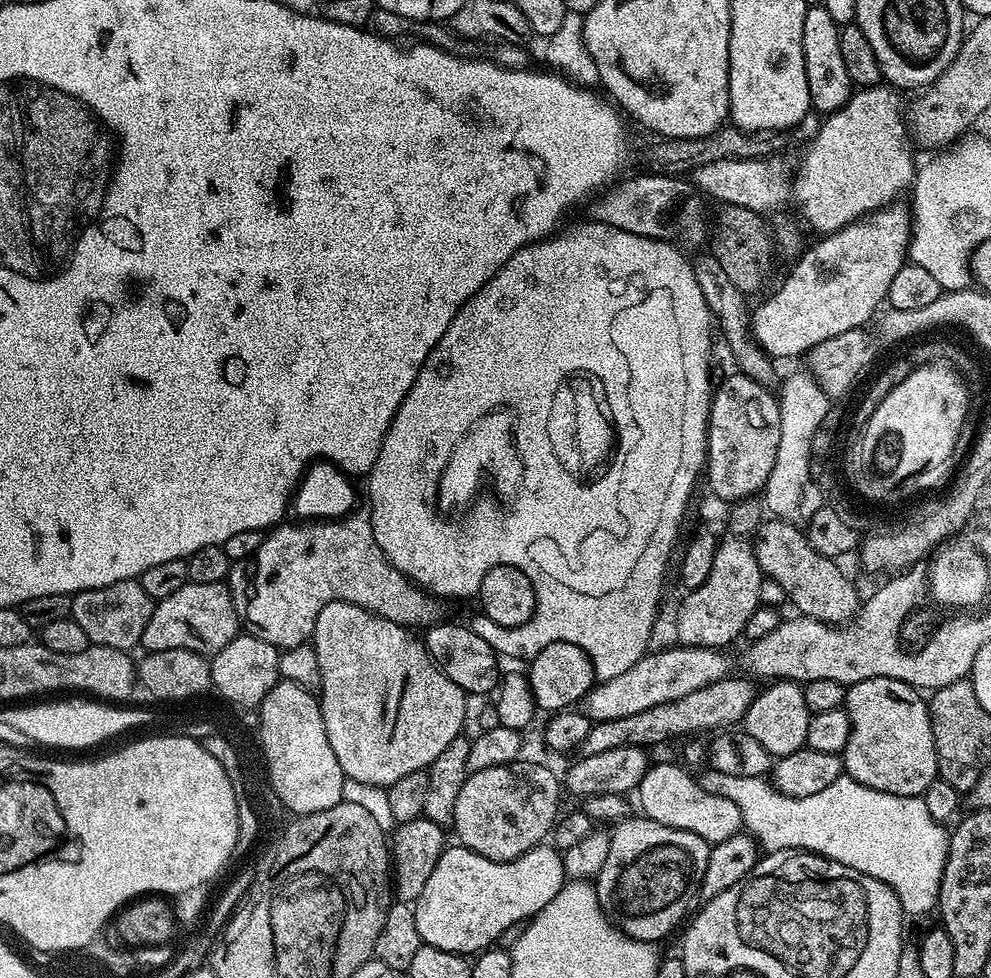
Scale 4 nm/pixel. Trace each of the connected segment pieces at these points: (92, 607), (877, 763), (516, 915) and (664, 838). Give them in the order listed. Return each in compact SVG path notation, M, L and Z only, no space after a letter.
M139 579L114 582L110 586L102 586L94 590L82 590L72 596L71 618L82 626L91 645L101 644L111 648L132 650L142 638L142 630L146 630L146 622L150 622L150 614L154 602L146 590L142 590Z
M866 678L846 688L846 711L850 718L850 738L842 759L844 770L854 782L899 796L923 796L924 791L938 778L940 767L934 746L932 723L928 713L929 701L917 689L894 678Z
M547 843L538 844L513 860L491 860L463 846L448 846L438 858L434 871L414 903L418 934L423 943L438 950L461 954L479 954L495 945L509 926L524 924L544 909L546 902L558 894L566 883L563 855Z
M643 814L631 815L627 820L619 821L615 827L610 832L609 854L605 865L594 880L600 904L624 935L635 940L660 942L663 936L668 936L676 927L681 927L680 919L689 915L688 907L691 906L692 899L700 896L702 874L706 874L710 845L698 834L674 829L672 826L662 826Z

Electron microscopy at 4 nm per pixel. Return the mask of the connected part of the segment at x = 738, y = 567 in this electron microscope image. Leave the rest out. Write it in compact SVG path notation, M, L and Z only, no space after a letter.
M721 539L716 546L714 554L714 567L710 570L710 578L702 582L702 586L691 589L688 597L680 604L680 613L676 616L676 636L685 648L718 648L727 649L727 644L732 644L736 639L744 636L746 622L750 622L750 616L754 610L761 607L760 591L766 577L758 566L756 549L751 543L744 540Z

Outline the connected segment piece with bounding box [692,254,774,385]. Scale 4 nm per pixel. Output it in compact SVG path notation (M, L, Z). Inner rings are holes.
M714 254L708 256L695 257L692 260L694 278L698 278L698 286L702 286L702 298L710 306L715 323L724 331L724 340L728 343L728 348L732 351L732 360L736 363L735 367L744 376L749 376L758 381L759 384L771 385L773 357L768 356L756 345L752 339L752 321L750 319L750 304L747 304L745 293L734 286L726 278L726 270L722 270L722 262Z

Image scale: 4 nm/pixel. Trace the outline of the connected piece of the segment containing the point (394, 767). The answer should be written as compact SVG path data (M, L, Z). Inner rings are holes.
M335 600L326 606L322 606L322 614L318 614L318 622L314 626L310 637L310 643L318 654L318 670L320 671L320 687L318 689L318 699L322 710L322 722L326 722L326 738L330 738L330 750L334 750L334 758L338 758L338 766L342 766L345 777L349 780L366 782L382 789L387 789L388 785L398 782L398 778L406 778L406 774L414 774L428 769L464 732L464 720L467 718L467 695L446 674L442 671L428 653L427 648L419 639L416 640L411 631L402 624L395 624L362 606L354 606L350 602Z

